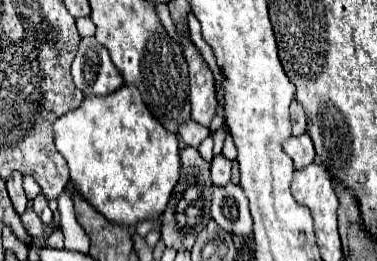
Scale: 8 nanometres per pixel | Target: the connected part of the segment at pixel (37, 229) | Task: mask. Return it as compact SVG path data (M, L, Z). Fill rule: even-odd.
M28 208L20 218L22 218L22 224L24 224L24 228L28 230L28 234L30 234L30 236L38 238L38 236L42 236L42 234L44 234L44 226L42 226L40 218L36 216L36 212L34 212L32 208Z

